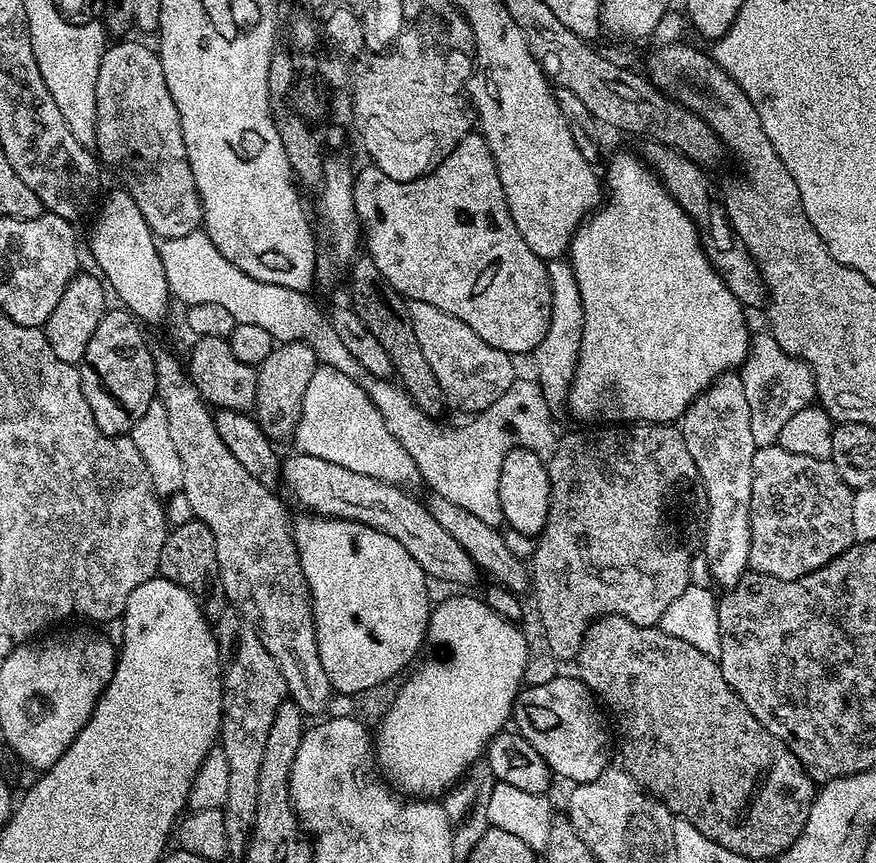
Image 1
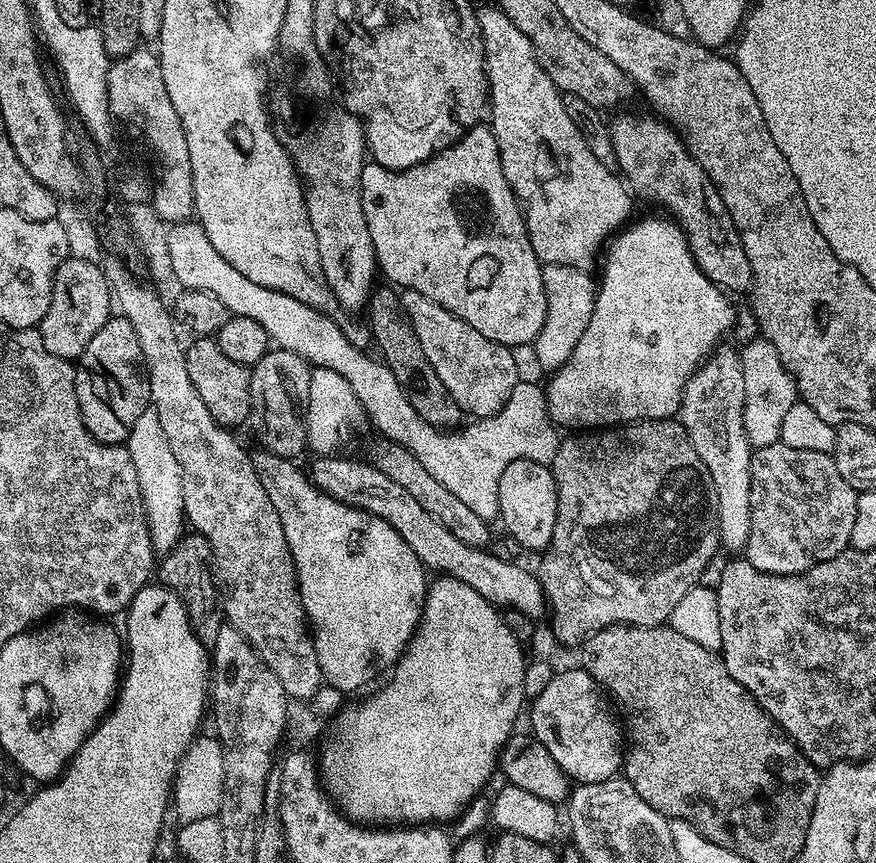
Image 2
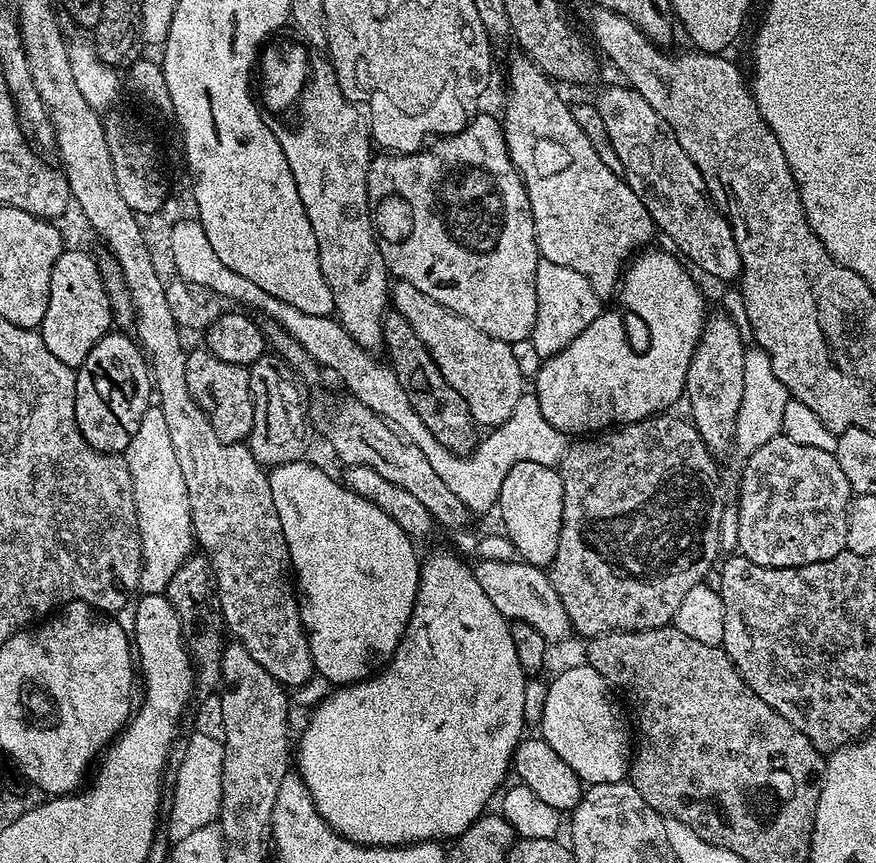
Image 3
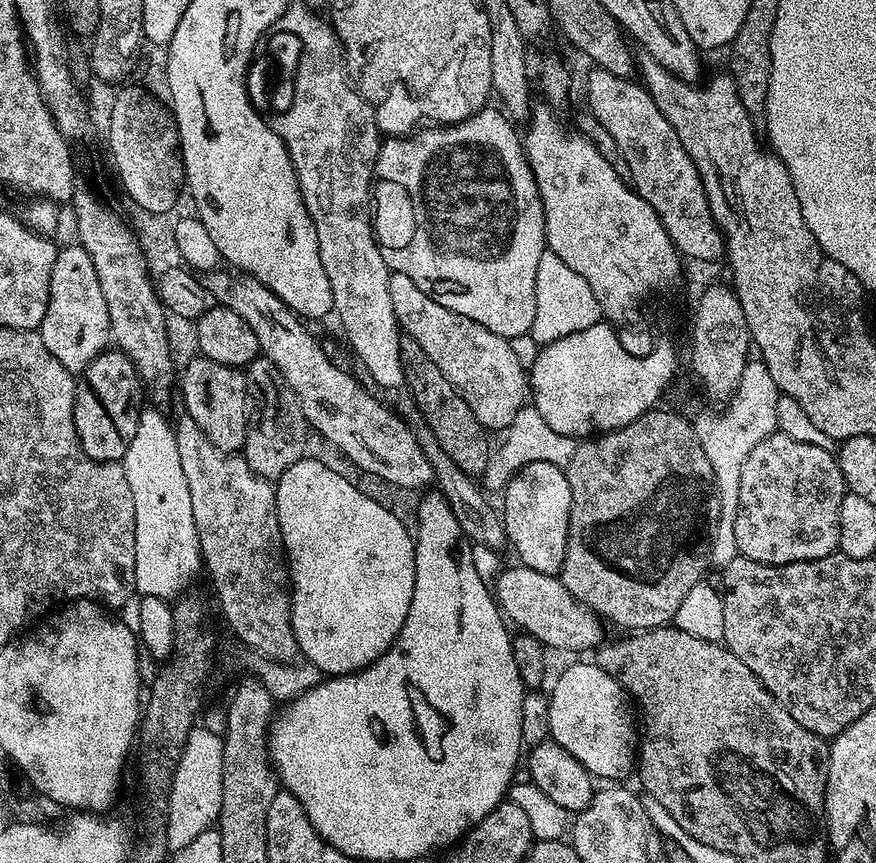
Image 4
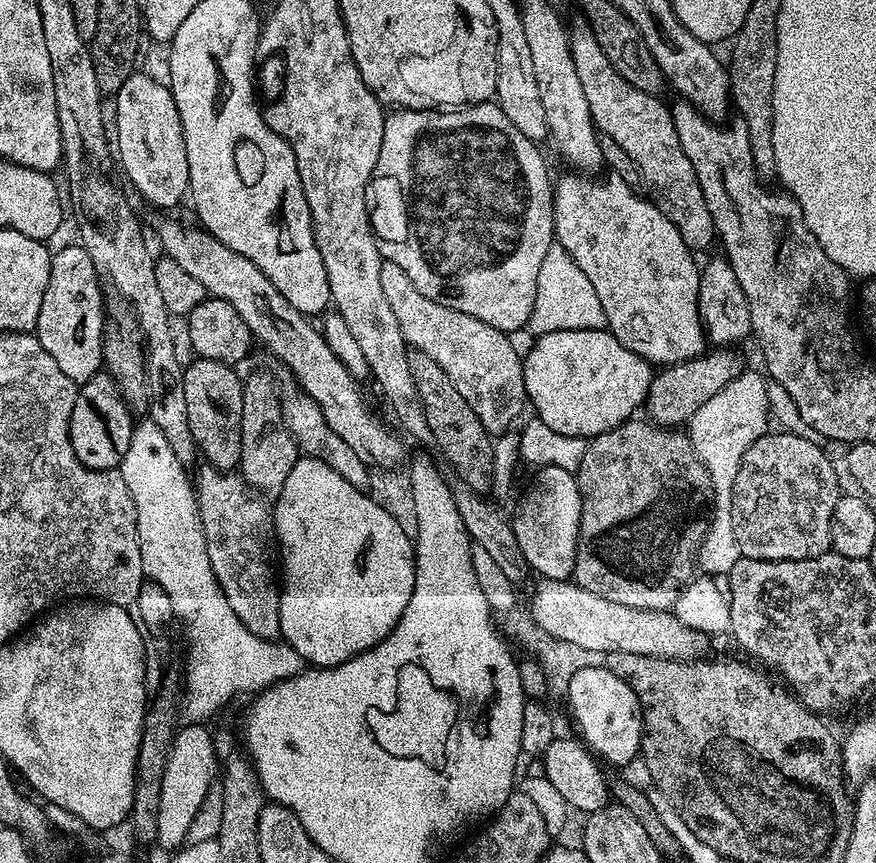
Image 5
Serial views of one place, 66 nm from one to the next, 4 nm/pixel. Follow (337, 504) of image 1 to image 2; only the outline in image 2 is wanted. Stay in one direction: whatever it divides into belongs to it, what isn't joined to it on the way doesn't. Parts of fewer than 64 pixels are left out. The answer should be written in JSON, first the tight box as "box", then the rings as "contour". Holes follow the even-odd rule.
{"box":[310,454,546,618],"contour":[[[320,454],[315,457],[310,479],[316,487],[320,488],[327,496],[333,496],[338,502],[360,508],[364,512],[382,518],[402,534],[402,542],[418,554],[424,563],[425,569],[441,576],[453,576],[458,582],[466,582],[470,590],[478,590],[482,598],[495,604],[497,608],[513,608],[522,610],[522,614],[533,618],[544,616],[546,601],[540,579],[535,571],[527,572],[520,564],[507,564],[500,556],[491,556],[491,551],[481,548],[466,546],[466,542],[458,542],[442,522],[430,518],[426,510],[422,510],[419,502],[414,502],[414,497],[408,491],[402,490],[394,478],[386,478],[382,470],[378,470],[375,463],[364,460],[351,460],[348,456],[340,454]]]}

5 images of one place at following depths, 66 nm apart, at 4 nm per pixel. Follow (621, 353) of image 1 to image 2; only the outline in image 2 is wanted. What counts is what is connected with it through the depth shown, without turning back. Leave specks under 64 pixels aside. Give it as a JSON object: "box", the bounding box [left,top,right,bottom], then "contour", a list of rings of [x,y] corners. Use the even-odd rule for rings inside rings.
{"box":[546,216,736,430],"contour":[[[648,216],[645,218],[645,220],[638,221],[637,224],[635,224],[635,222],[629,223],[627,226],[619,229],[619,231],[617,231],[615,235],[613,235],[611,239],[607,241],[606,251],[602,256],[602,264],[604,260],[604,288],[602,284],[602,287],[599,289],[599,291],[597,291],[596,301],[594,302],[594,314],[590,314],[590,322],[586,322],[586,330],[582,330],[582,338],[578,338],[578,346],[574,346],[574,354],[570,354],[568,361],[566,361],[566,363],[561,368],[557,368],[551,373],[552,381],[550,381],[549,384],[546,384],[548,412],[552,416],[553,421],[555,421],[555,423],[559,425],[561,429],[568,428],[564,430],[603,430],[613,426],[619,426],[621,424],[635,424],[638,420],[667,420],[669,418],[675,417],[677,413],[679,413],[680,403],[682,402],[684,391],[686,390],[686,384],[690,382],[690,378],[696,372],[697,368],[699,368],[700,365],[704,363],[705,359],[716,351],[718,345],[721,343],[721,341],[723,341],[720,339],[722,339],[723,336],[731,330],[732,323],[734,323],[736,320],[736,312],[734,309],[732,309],[731,302],[728,301],[731,300],[729,293],[725,292],[724,289],[720,288],[714,282],[710,282],[710,278],[706,278],[706,274],[702,274],[702,270],[698,266],[698,262],[694,262],[694,258],[690,254],[688,243],[684,237],[683,230],[680,229],[680,225],[676,223],[675,219],[663,219],[664,220],[659,220],[659,218],[656,216]]]}

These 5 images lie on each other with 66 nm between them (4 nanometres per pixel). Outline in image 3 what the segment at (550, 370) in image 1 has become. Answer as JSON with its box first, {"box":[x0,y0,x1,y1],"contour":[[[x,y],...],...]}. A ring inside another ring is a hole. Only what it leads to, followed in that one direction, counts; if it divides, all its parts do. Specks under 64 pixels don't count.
{"box":[530,259,602,358],"contour":[[[541,259],[536,264],[536,297],[538,310],[530,345],[540,358],[558,354],[570,346],[570,342],[574,342],[574,338],[578,338],[578,334],[582,334],[582,330],[586,330],[586,326],[590,326],[602,311],[600,296],[594,294],[594,286],[590,286],[582,274],[549,260]]]}

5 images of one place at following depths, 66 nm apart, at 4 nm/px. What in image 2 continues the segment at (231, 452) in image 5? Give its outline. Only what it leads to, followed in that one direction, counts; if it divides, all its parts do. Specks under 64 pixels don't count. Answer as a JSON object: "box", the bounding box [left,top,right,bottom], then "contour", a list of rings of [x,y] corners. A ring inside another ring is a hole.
{"box":[186,338,252,430],"contour":[[[196,338],[193,339],[193,344],[190,343],[186,348],[186,370],[190,374],[190,382],[194,382],[194,390],[198,390],[198,394],[202,397],[202,402],[206,402],[206,410],[210,410],[210,414],[214,414],[214,418],[220,423],[222,428],[229,430],[236,430],[239,424],[247,425],[252,415],[252,395],[250,394],[250,378],[252,377],[251,371],[245,365],[233,362],[227,354],[222,354],[222,346],[218,346],[218,342],[214,338]]]}

